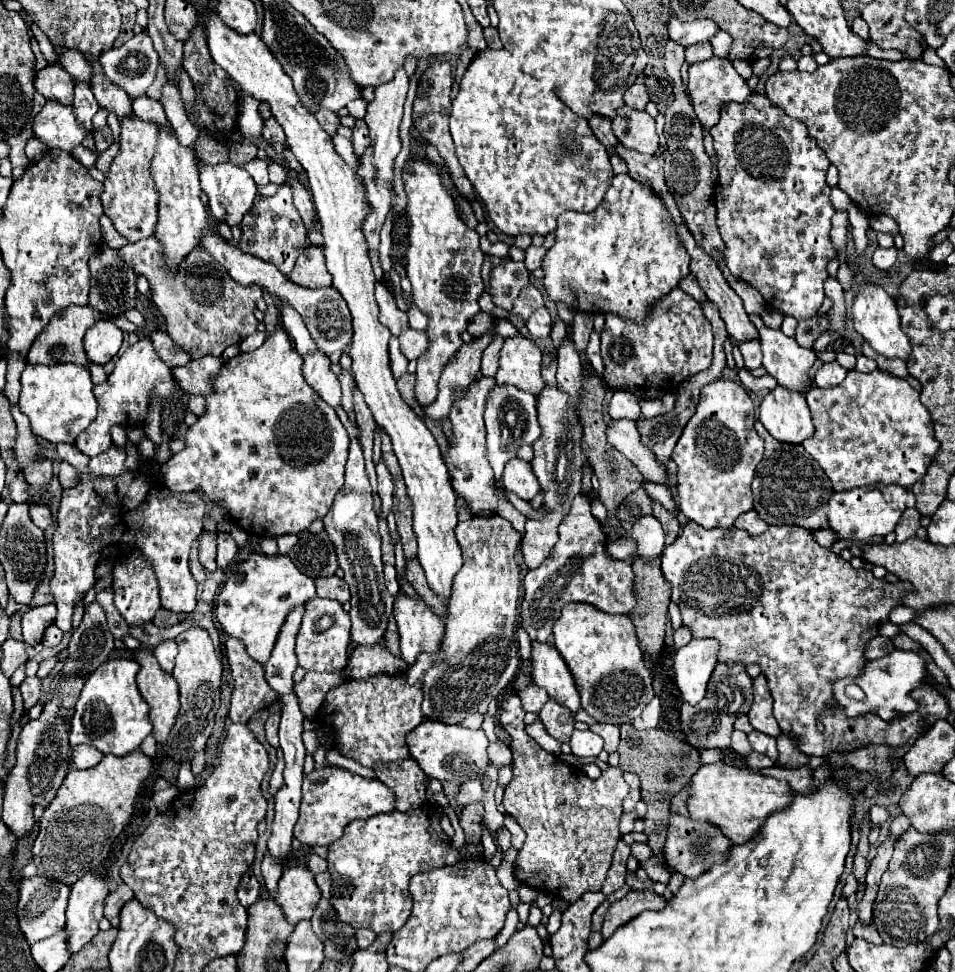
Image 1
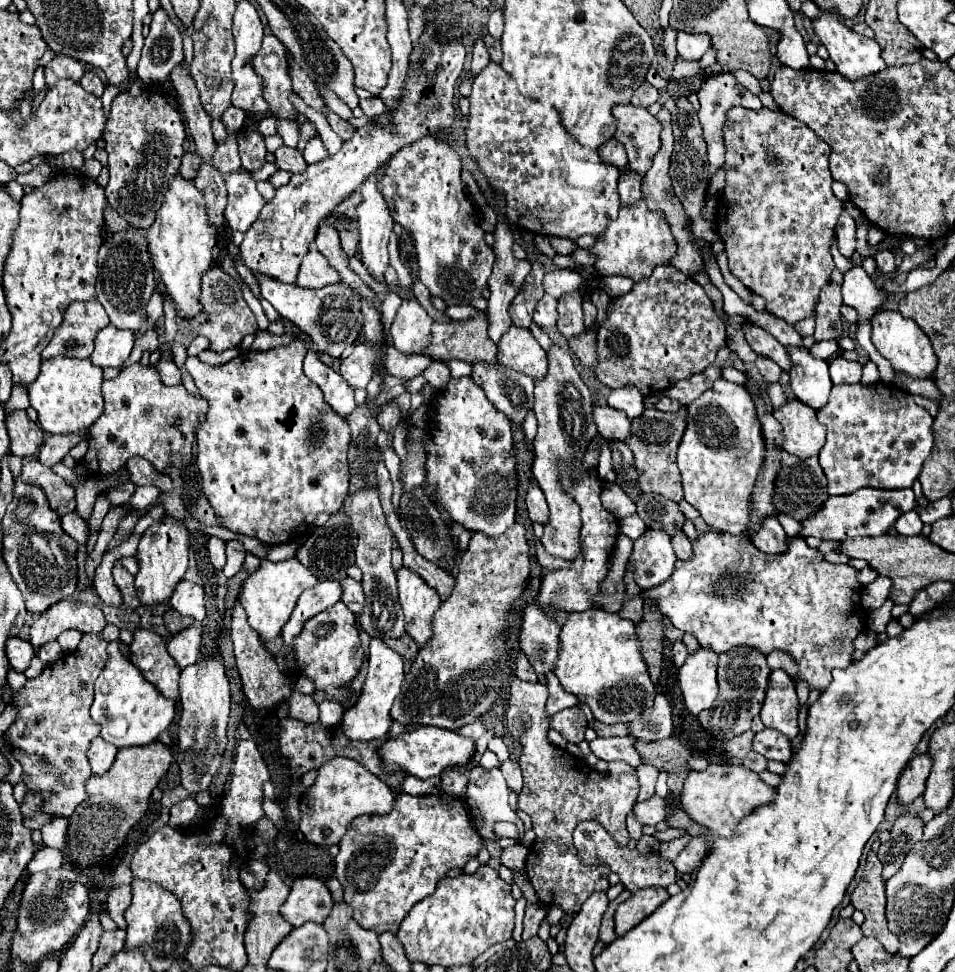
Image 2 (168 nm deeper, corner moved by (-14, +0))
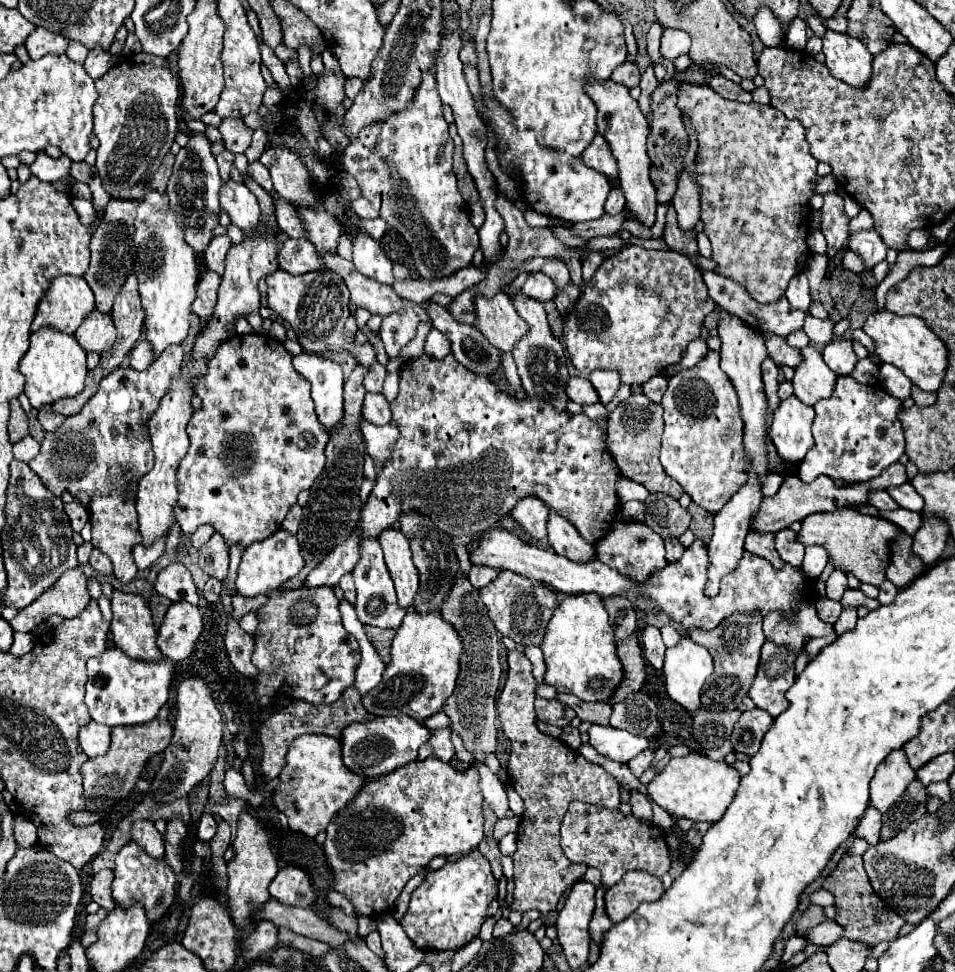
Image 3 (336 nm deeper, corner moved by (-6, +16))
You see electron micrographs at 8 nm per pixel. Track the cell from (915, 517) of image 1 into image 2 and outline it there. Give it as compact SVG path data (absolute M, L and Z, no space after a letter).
M911 510L911 512L905 512L903 516L899 516L893 524L893 528L903 534L903 536L915 536L915 534L921 534L921 528L923 528L923 522L919 520L917 512Z

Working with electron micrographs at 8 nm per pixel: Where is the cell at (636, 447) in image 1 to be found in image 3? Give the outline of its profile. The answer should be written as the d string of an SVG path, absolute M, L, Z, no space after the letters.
M571 376L569 382L567 382L567 396L581 404L581 406L587 406L587 404L599 404L599 396L595 396L595 388L593 384L587 380L587 378L577 378L577 376Z

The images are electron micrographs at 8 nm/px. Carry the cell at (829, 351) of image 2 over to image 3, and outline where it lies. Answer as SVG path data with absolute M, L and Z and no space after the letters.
M803 330L791 332L791 336L787 336L787 342L789 342L789 346L793 346L793 348L805 348L805 346L809 344L809 336L807 336Z

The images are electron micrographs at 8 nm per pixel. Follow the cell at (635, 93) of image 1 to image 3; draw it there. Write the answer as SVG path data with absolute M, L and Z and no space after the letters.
M633 62L621 64L619 68L615 68L615 74L611 76L613 82L623 84L623 86L627 86L627 88L639 86L639 78L641 78L641 70L639 70L637 64L633 64Z

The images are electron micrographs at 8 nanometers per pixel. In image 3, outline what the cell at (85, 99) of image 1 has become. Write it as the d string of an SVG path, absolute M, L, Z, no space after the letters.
M71 42L65 54L67 54L67 56L73 60L73 62L79 62L79 64L83 64L83 62L85 62L85 58L87 58L87 54L89 54L89 50L87 50L83 44Z

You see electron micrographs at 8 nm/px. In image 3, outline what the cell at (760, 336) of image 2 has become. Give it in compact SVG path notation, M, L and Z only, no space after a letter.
M767 332L761 334L761 336L763 336L765 344L767 344L769 356L775 360L777 366L791 366L791 368L795 368L801 362L801 352L797 348L791 348L785 338L771 336Z

